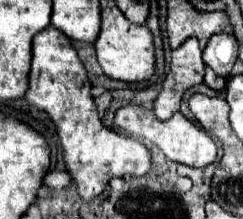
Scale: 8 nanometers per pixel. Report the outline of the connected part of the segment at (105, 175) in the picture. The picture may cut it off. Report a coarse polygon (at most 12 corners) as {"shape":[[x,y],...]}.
{"shape":[[51,24],[25,98],[55,122],[85,202],[145,176],[151,150],[101,122],[85,66]]}

